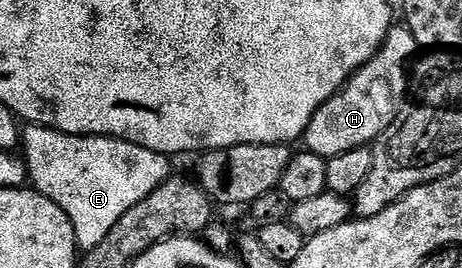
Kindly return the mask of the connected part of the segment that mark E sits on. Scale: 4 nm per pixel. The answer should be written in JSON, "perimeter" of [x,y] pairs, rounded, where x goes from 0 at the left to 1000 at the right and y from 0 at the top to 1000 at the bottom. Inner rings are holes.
{"perimeter":[[[56,466],[45,493],[45,560],[54,567],[65,683],[74,713],[123,757],[158,828],[165,922],[195,940],[227,896],[245,843],[286,780],[305,739],[323,739],[340,694],[348,694],[372,653],[372,601],[351,567],[333,567],[303,537],[245,519],[238,507],[167,507],[141,500],[119,478]]]}

